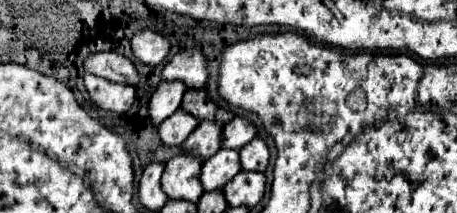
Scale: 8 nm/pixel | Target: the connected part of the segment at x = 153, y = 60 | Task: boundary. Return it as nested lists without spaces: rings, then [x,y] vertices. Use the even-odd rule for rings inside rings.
[[[142,30],[142,32],[134,34],[130,44],[132,44],[132,54],[142,64],[148,64],[148,66],[160,64],[170,50],[168,40],[162,34],[152,32],[152,30]]]

